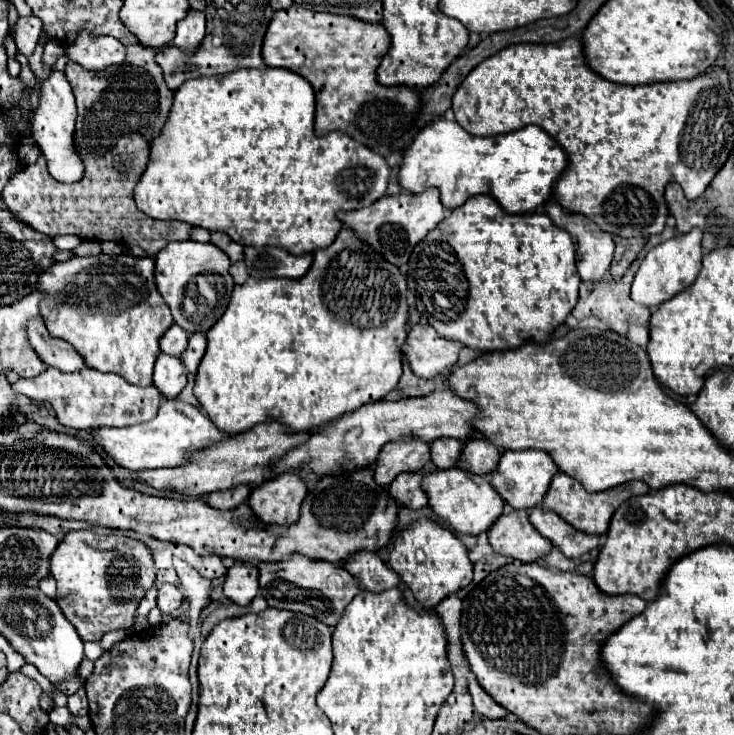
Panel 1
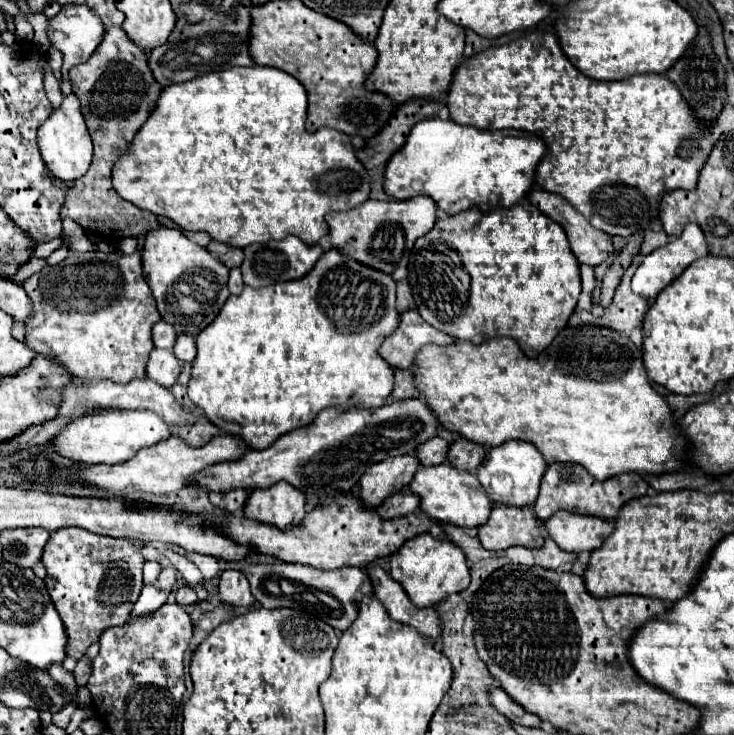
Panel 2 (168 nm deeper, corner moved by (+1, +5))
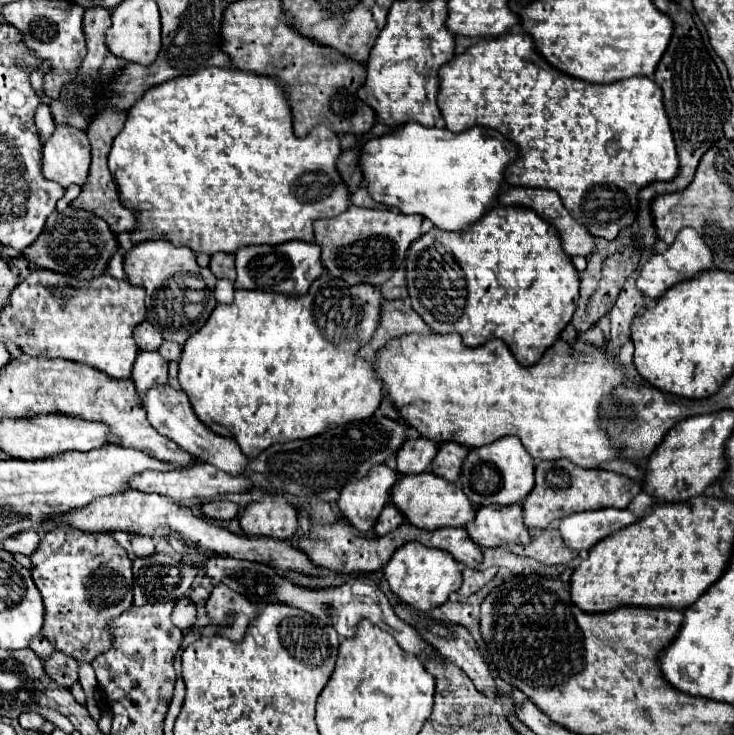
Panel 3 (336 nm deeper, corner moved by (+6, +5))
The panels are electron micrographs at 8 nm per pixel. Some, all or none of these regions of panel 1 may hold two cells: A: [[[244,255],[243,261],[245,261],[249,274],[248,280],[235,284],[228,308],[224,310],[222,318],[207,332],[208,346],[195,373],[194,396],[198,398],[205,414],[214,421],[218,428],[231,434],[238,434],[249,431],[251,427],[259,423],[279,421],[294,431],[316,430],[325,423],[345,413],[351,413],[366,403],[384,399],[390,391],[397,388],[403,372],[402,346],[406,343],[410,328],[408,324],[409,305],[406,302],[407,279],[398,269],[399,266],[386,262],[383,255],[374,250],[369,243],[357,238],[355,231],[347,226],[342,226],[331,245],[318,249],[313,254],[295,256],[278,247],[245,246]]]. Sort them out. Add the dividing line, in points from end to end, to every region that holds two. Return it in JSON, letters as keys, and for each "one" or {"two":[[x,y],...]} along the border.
{"A":{"two":[[313,254],[309,269],[300,278],[256,278],[249,276]]}}

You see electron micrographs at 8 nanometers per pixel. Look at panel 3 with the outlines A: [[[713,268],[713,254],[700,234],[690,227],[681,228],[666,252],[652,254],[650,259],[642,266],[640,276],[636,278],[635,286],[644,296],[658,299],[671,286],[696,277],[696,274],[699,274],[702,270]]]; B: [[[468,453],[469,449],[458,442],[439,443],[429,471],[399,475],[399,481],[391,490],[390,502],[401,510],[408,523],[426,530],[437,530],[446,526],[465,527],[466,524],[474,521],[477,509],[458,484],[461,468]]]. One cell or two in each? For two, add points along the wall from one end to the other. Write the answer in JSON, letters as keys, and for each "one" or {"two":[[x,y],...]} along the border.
{"A":"one","B":{"two":[[428,471],[443,477],[457,483]]}}

